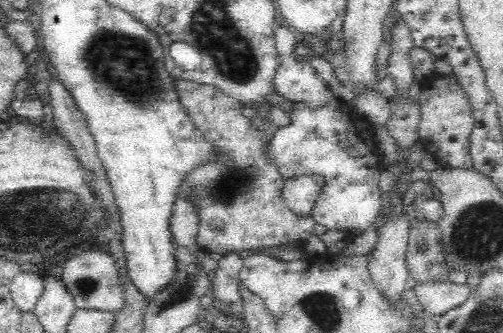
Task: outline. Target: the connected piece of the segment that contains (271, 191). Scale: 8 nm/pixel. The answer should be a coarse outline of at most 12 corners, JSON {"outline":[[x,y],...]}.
{"outline":[[183,79],[185,117],[209,143],[175,201],[196,245],[243,255],[307,241],[268,125]]}

